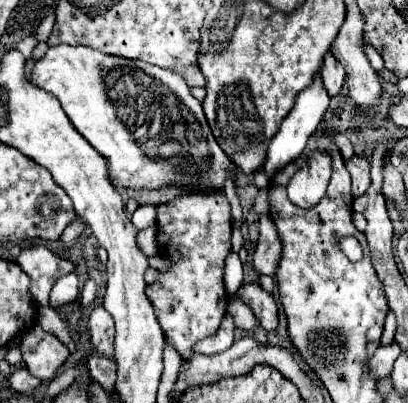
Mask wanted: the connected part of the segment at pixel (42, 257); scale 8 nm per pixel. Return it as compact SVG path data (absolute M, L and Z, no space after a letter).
M41 244L23 248L17 256L17 264L31 278L31 296L37 306L49 306L49 292L55 280L73 270L71 261L59 258L51 248Z

